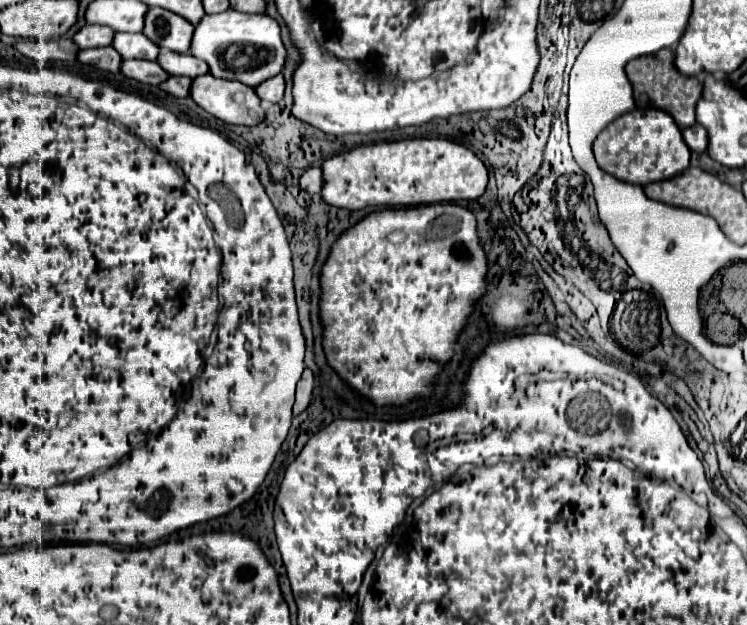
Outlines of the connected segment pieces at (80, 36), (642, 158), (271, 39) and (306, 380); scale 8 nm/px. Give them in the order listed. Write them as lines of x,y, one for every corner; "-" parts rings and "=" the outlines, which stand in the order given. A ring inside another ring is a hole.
87,24
83,26
75,36
75,44
79,48
101,48
101,46
111,46
113,44
115,32
109,26
97,26
97,24
=
657,108
631,110
617,120
613,120
593,144
597,164
617,180
645,186
649,182
659,182
673,178
689,168
691,150
685,144
675,120
=
237,10
207,14
195,28
191,54
205,60
213,76
227,80
237,78
253,88
283,72
287,58
287,50
281,40
281,28
275,18
267,14
243,14
=
305,368
303,376
297,384
297,400
295,400
295,408
293,408
295,414
299,414
301,410
307,408
309,398
311,398
311,390
313,390
313,372
309,368

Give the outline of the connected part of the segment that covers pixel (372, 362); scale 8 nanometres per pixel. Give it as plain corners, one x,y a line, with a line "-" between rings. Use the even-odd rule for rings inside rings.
441,202
441,204
420,204
417,206
402,207
384,207
373,211
367,218
363,218
357,226
349,228
331,248
331,254
323,266
323,274
321,274
321,286
323,286
323,294
321,294
321,320
325,326
323,332
323,350
327,356
327,362
337,370
337,374
357,392
361,392
363,396
371,398
375,404
403,404
409,398
417,396
417,394
427,394
429,386
433,382
433,378
439,374
441,370
441,362
451,358
453,352
453,342
455,336
459,334
459,330
467,324
467,316
473,310
475,302
485,294
485,274
487,274
487,262
485,262
485,252
479,246
479,238
477,238
477,224
475,224
475,216
459,206
459,204
449,204
449,202
-
395,230
403,230
407,234
407,240
399,246
391,244
387,240
387,236

